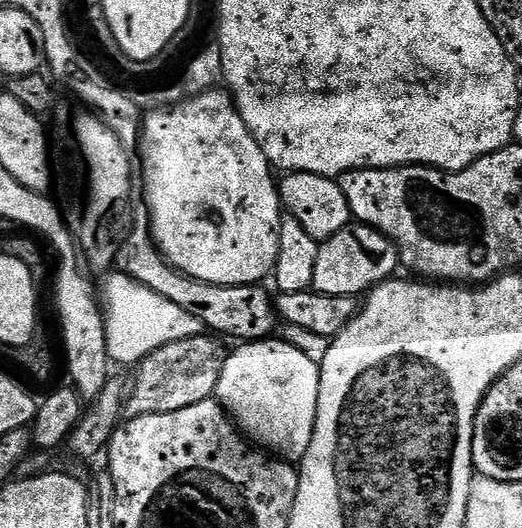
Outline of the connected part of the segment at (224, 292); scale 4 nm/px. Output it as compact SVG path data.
M141 224L137 226L129 235L124 235L123 241L120 243L117 251L116 265L119 267L120 273L134 278L139 284L149 286L155 292L159 292L159 296L163 296L163 300L172 300L175 304L179 304L179 308L183 308L187 312L191 312L199 319L202 327L206 331L212 332L217 336L229 338L241 338L245 342L256 342L265 340L270 337L269 334L273 330L273 325L278 325L279 319L275 313L275 302L264 289L264 285L255 286L216 286L210 282L196 282L194 278L186 278L184 274L173 269L164 258L161 257L156 246L153 245L153 236L149 233L148 225Z

